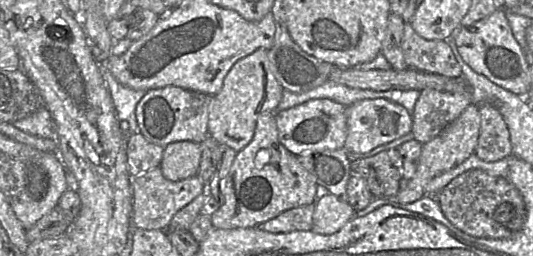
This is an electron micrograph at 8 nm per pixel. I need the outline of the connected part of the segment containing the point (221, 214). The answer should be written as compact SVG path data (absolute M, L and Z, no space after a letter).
M264 113L257 119L252 140L235 157L225 179L224 204L211 215L212 225L217 229L257 227L286 210L315 204L317 188L315 177L304 168L299 157L280 143L275 114Z

